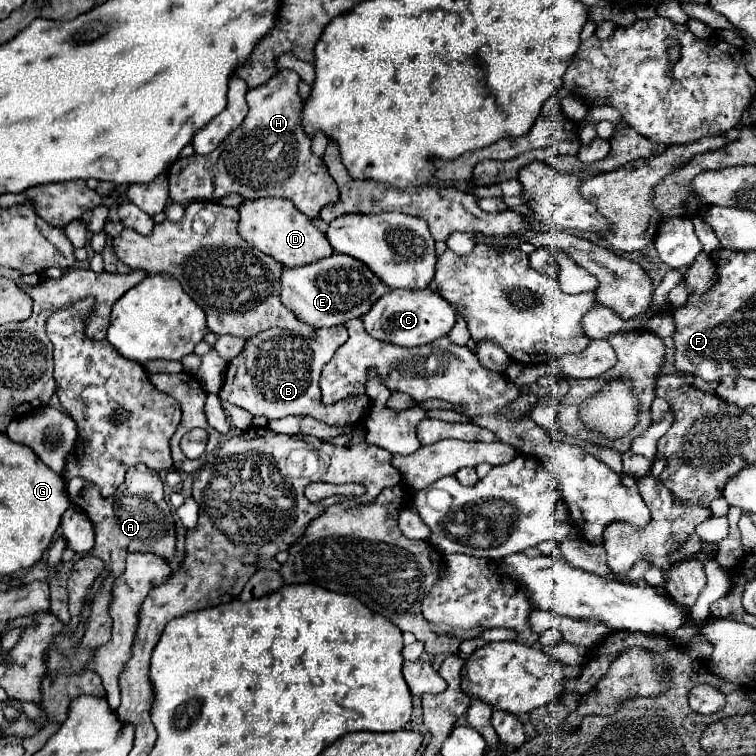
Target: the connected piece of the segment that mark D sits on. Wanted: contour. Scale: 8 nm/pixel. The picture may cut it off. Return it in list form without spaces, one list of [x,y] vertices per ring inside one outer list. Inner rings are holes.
[[[253,199],[253,201],[243,201],[239,207],[239,235],[245,239],[251,247],[259,249],[261,253],[277,259],[285,267],[299,267],[307,265],[315,259],[329,257],[333,253],[329,241],[325,235],[289,203],[289,199]]]

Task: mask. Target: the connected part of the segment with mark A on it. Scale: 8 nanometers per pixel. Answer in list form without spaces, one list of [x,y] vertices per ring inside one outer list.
[[[129,469],[125,481],[117,487],[117,491],[111,497],[101,497],[99,487],[95,483],[83,481],[81,477],[73,477],[67,483],[67,493],[69,499],[89,515],[95,527],[95,547],[91,553],[105,563],[101,575],[97,577],[97,585],[95,585],[97,589],[91,591],[91,599],[89,599],[91,613],[81,641],[83,647],[95,649],[111,639],[111,617],[107,613],[107,605],[111,601],[111,583],[115,577],[123,573],[127,553],[151,551],[163,559],[173,557],[175,525],[169,505],[163,499],[163,483],[159,477],[153,477],[151,469]]]

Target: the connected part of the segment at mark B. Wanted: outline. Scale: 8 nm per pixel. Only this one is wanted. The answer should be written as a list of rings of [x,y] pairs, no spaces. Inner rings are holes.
[[[343,325],[317,329],[315,337],[295,337],[289,329],[267,329],[245,341],[243,351],[229,361],[225,383],[219,397],[231,405],[237,405],[251,415],[265,415],[267,419],[281,419],[287,415],[309,415],[327,425],[353,425],[363,421],[369,411],[371,399],[367,395],[343,399],[335,405],[321,403],[319,387],[319,361],[335,353],[335,345],[347,339]]]

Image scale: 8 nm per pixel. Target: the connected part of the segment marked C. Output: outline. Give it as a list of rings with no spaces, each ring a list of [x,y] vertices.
[[[393,289],[387,291],[367,315],[363,315],[365,331],[387,343],[395,343],[401,347],[419,347],[433,343],[439,337],[445,337],[457,321],[457,311],[451,303],[447,303],[437,291],[409,291],[409,289]]]

